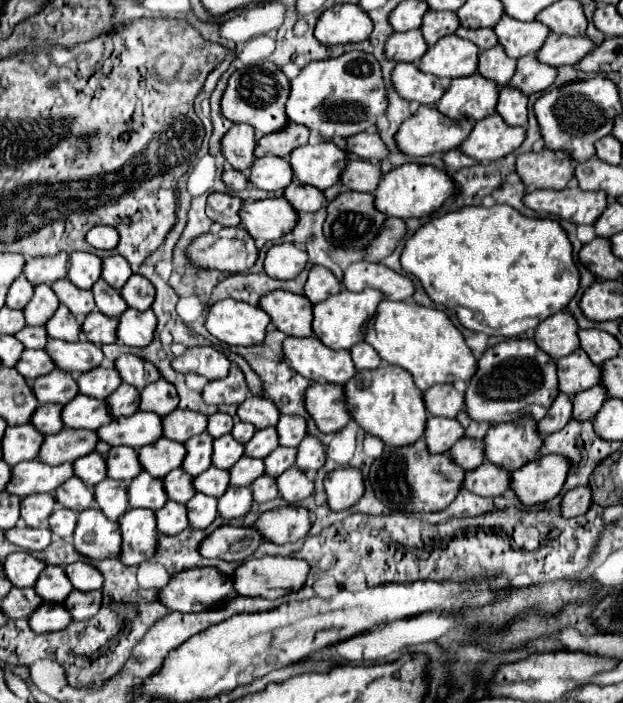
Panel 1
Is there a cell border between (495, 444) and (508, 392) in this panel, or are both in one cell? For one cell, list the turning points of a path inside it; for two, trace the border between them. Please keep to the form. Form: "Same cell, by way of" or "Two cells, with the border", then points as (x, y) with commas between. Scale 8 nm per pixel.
Two cells, with the border (493, 424), (515, 422), (516, 419), (523, 417), (536, 418), (537, 421)

